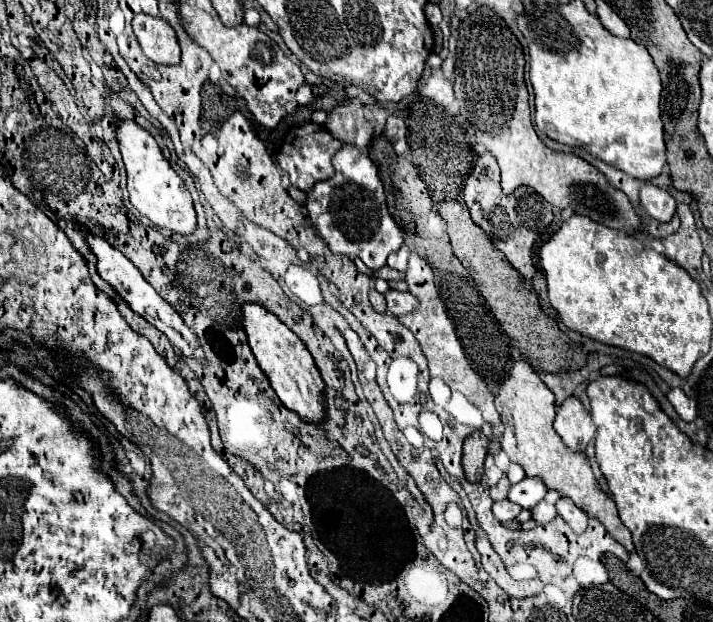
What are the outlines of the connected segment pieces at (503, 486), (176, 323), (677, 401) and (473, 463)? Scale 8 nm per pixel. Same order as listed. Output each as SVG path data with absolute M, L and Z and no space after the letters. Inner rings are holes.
M503 475L503 477L501 477L501 481L499 481L499 485L497 485L497 487L491 487L491 497L493 497L495 501L507 499L507 493L509 493L509 489L511 489L511 483L509 483L507 475Z
M87 235L87 243L91 247L91 251L95 253L97 257L97 271L99 275L129 303L129 307L139 313L141 317L145 317L153 327L157 327L183 355L187 357L201 357L201 349L199 349L199 339L197 335L187 327L187 323L183 321L183 317L179 317L179 313L171 307L171 303L167 303L145 279L143 275L139 273L139 269L135 265L131 265L127 261L127 257L117 251L115 247L111 247L105 239L99 239L99 237L93 237L93 235Z
M671 389L667 393L667 399L675 407L675 411L679 413L679 417L683 421L695 421L697 419L697 403L695 403L695 399L687 397L681 389Z
M481 431L471 433L463 443L463 469L465 469L465 477L471 483L479 483L483 477L487 447L489 447L489 439Z

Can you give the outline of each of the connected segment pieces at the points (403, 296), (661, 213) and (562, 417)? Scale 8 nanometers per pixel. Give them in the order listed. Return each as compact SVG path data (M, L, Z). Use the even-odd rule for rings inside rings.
M391 289L385 295L385 299L387 299L387 309L393 315L407 315L407 313L415 311L415 307L419 307L419 299L415 299L409 291L401 293L401 291Z
M643 185L639 191L639 199L643 209L661 223L667 223L675 215L675 199L665 189Z
M575 397L565 399L557 407L553 429L571 451L585 451L595 437L595 423L583 403Z

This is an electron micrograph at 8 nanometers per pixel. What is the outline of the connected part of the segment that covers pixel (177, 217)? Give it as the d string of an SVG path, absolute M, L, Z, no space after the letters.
M121 123L117 127L117 141L123 155L123 163L127 169L127 191L131 197L131 205L145 215L155 227L169 229L179 235L191 235L197 231L197 215L193 209L191 195L183 183L183 179L171 169L167 159L163 157L157 141L149 131L135 123Z

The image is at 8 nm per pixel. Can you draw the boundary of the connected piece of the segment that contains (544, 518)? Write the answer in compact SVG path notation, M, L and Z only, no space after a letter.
M541 501L541 503L537 503L537 505L531 509L531 513L533 513L533 519L535 519L539 525L545 525L545 523L553 521L553 517L557 515L557 509L555 509L555 505L549 505L549 503Z

